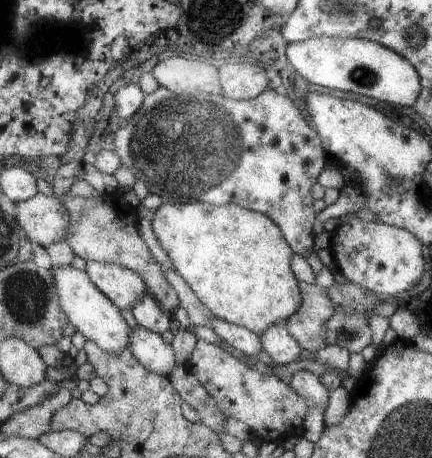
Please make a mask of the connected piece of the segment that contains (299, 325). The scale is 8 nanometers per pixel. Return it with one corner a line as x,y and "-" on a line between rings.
298,282
297,289
301,295
299,307
284,322
287,333
305,354
313,354
326,346
323,325
334,312
333,305
318,285

